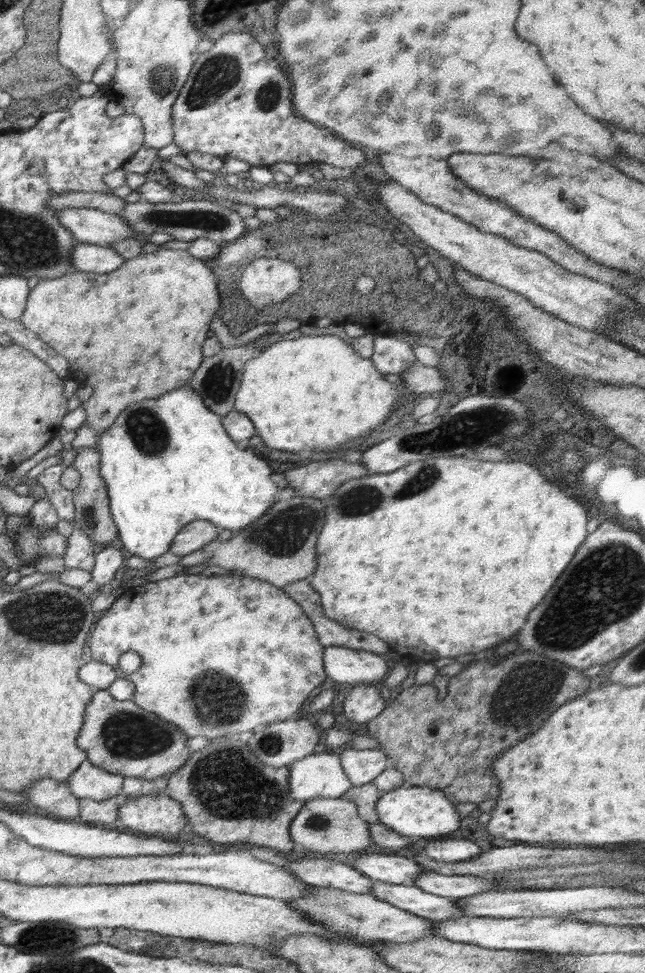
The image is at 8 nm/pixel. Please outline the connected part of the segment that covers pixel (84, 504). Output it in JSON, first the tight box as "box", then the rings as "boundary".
{"box":[73,447,119,546],"boundary":[[[91,447],[77,448],[73,467],[80,473],[79,483],[73,490],[73,503],[75,506],[74,521],[78,529],[82,531],[92,542],[99,546],[117,543],[119,536],[115,526],[114,516],[111,514],[109,502],[110,490],[100,476],[100,455],[97,449]]]}

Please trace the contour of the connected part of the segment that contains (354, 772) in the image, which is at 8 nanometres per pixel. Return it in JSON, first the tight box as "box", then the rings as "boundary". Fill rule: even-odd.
{"box":[340,747,391,786],"boundary":[[[351,747],[340,754],[340,763],[353,786],[374,783],[375,778],[391,765],[383,751],[354,750]]]}

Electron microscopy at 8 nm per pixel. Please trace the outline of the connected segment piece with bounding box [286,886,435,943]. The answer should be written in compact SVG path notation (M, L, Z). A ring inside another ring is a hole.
M312 887L311 893L299 899L288 899L289 905L307 914L316 924L326 926L348 938L358 940L384 940L394 943L407 943L433 937L433 921L412 914L389 902L374 898L370 894L356 894L332 887Z

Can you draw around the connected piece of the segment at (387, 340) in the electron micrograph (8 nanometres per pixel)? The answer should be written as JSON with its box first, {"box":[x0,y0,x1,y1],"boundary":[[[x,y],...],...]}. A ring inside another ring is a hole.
{"box":[371,334,415,375],"boundary":[[[375,334],[371,361],[380,375],[401,375],[415,363],[413,347],[400,335]]]}

